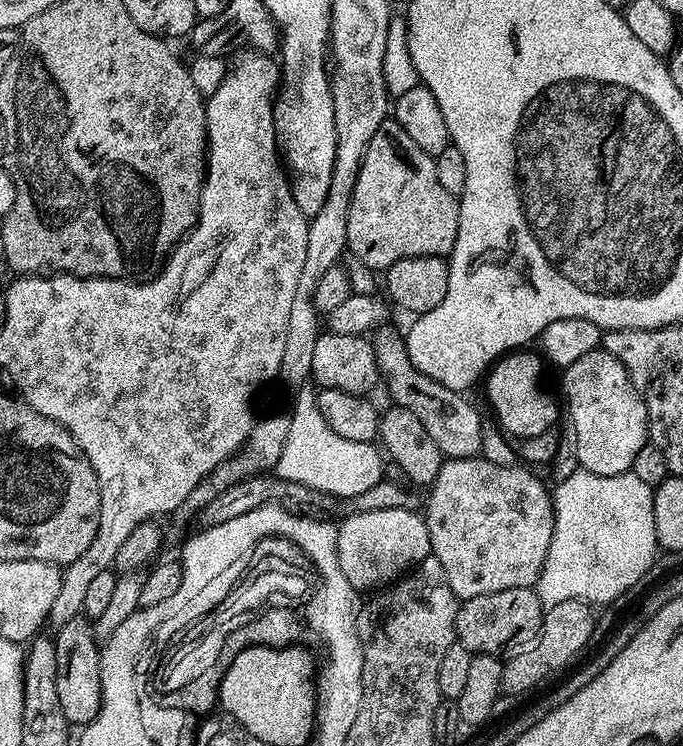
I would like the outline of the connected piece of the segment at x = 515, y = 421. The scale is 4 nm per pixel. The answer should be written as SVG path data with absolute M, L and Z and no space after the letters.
M516 350L499 357L486 376L488 400L496 411L495 419L499 427L512 438L542 434L542 430L557 423L556 404L544 393L544 388L540 385L541 357L535 351L528 351L532 350Z

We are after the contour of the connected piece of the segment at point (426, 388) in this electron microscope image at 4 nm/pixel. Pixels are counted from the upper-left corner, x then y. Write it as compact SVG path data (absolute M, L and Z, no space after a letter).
M392 326L377 328L371 337L371 341L383 387L388 387L389 394L396 399L393 400L395 407L405 408L416 415L418 422L422 422L422 426L426 426L426 434L430 434L430 438L434 438L434 442L438 445L438 450L445 458L466 458L467 456L477 455L480 451L482 430L484 429L485 421L483 419L480 420L479 410L464 397L467 395L463 391L442 386L442 382L434 382L434 378L430 378L426 374L419 372L410 362L405 337L401 333L399 336L392 329Z

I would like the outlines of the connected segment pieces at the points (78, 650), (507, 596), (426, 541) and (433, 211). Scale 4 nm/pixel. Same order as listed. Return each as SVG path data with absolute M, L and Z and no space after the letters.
M81 614L59 625L54 634L58 654L58 702L69 725L89 724L102 706L101 645L96 639L93 621Z
M535 587L478 594L478 598L463 601L456 609L456 639L474 654L504 658L531 645L540 632L545 611Z
M410 510L353 511L336 530L338 566L346 574L346 582L357 590L379 589L391 585L430 555L430 534L420 512Z
M389 118L374 130L374 136L366 146L366 152L360 163L358 178L354 182L354 194L350 202L350 214L346 222L347 251L353 252L355 259L369 270L386 270L407 256L442 256L451 253L458 238L460 221L460 201L450 195L438 182L438 170L433 157L427 156L410 139L410 134L402 126Z

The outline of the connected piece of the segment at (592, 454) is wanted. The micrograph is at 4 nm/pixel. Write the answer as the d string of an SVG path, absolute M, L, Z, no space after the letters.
M598 347L590 354L582 354L578 362L563 369L564 396L568 399L568 416L572 419L572 432L576 435L576 460L581 469L590 474L603 476L621 476L631 469L638 450L642 450L648 439L648 415L646 402L640 397L640 391L630 382L630 374L626 374L626 366L614 358L614 354Z

